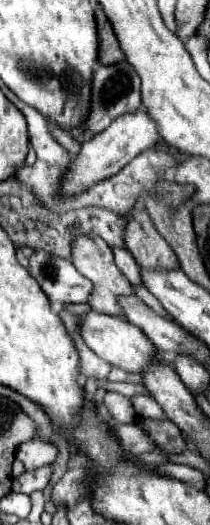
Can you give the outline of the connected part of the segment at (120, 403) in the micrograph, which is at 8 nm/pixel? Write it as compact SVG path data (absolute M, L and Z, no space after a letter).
M116 391L106 393L104 405L116 423L132 423L132 419L136 419L136 415L138 415L138 411L130 403L130 399Z

